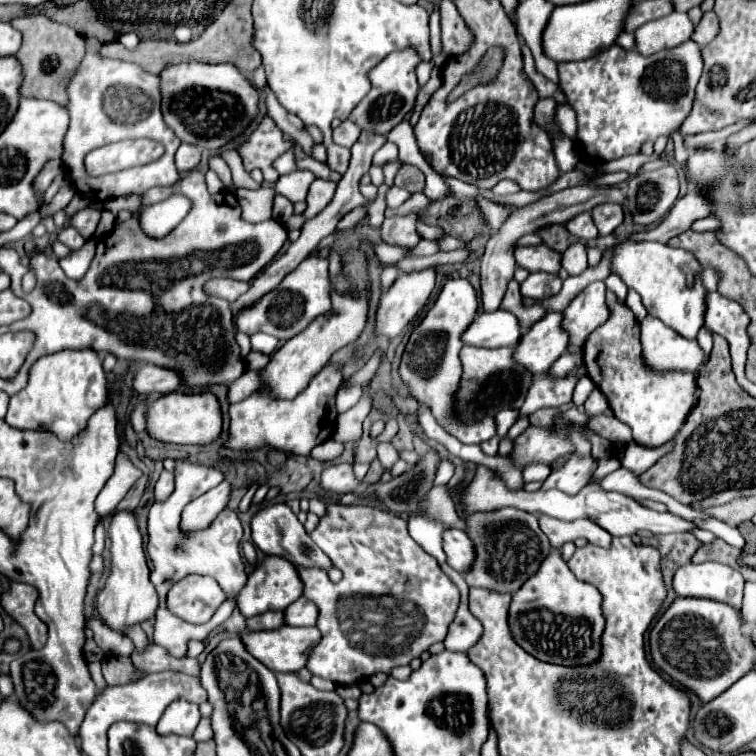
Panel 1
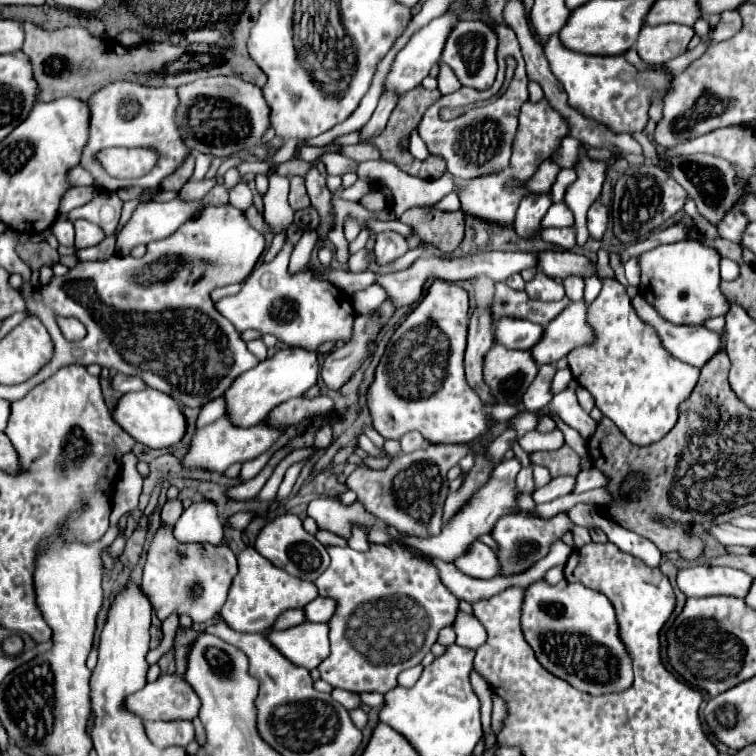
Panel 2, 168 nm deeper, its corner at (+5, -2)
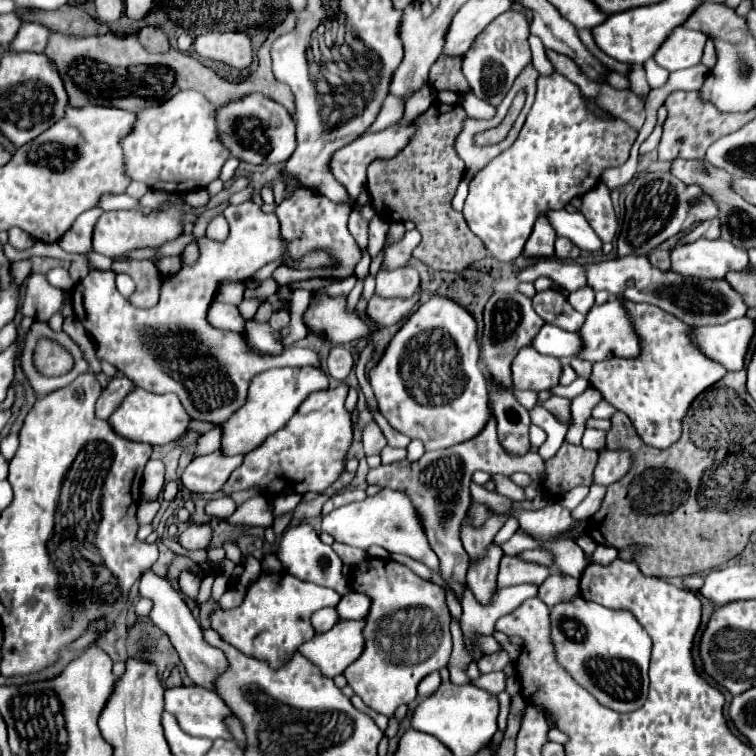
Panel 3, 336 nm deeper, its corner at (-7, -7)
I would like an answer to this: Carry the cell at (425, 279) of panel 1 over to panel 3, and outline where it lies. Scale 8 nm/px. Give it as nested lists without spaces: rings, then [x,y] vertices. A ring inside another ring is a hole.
[[[342,382],[334,390],[310,394],[284,428],[268,436],[256,450],[244,456],[242,466],[232,472],[222,490],[226,494],[232,494],[236,490],[260,486],[268,496],[290,492],[306,494],[308,490],[324,492],[340,476],[344,468],[344,456],[352,442],[350,412],[344,406],[346,394],[346,382]]]

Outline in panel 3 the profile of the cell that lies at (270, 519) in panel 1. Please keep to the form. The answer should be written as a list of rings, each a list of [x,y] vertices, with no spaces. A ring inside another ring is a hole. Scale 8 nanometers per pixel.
[[[300,522],[300,524],[296,524],[296,526],[290,526],[290,528],[282,534],[282,538],[280,538],[278,548],[276,548],[274,554],[276,554],[276,558],[280,560],[284,572],[288,572],[288,574],[292,574],[292,576],[296,576],[296,578],[304,576],[304,580],[316,582],[316,584],[320,584],[320,586],[334,588],[338,594],[348,594],[348,592],[350,592],[348,578],[344,578],[344,574],[342,574],[342,560],[336,556],[336,552],[334,552],[330,546],[326,546],[326,544],[318,538],[316,530],[314,530],[308,522]]]

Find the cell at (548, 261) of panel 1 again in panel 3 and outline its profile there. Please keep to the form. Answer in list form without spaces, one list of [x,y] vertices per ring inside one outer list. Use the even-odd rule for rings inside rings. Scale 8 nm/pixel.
[[[624,256],[614,260],[604,260],[598,264],[584,264],[586,282],[592,290],[608,290],[612,296],[620,296],[632,302],[654,304],[690,326],[724,324],[746,314],[746,304],[740,294],[732,290],[726,280],[698,280],[682,278],[670,270],[662,272],[654,268],[646,256]]]

